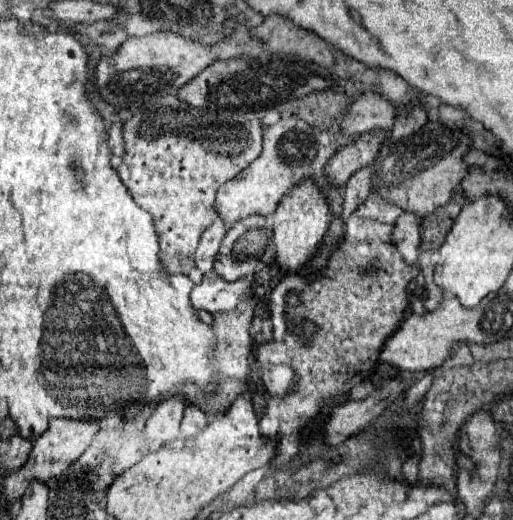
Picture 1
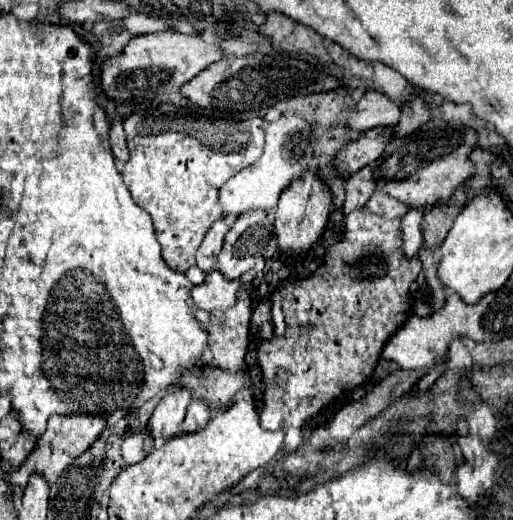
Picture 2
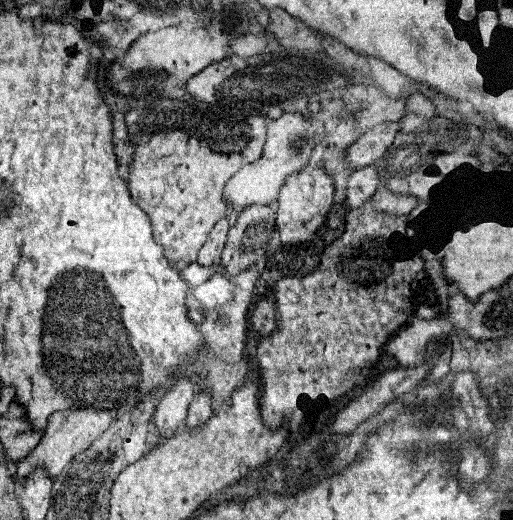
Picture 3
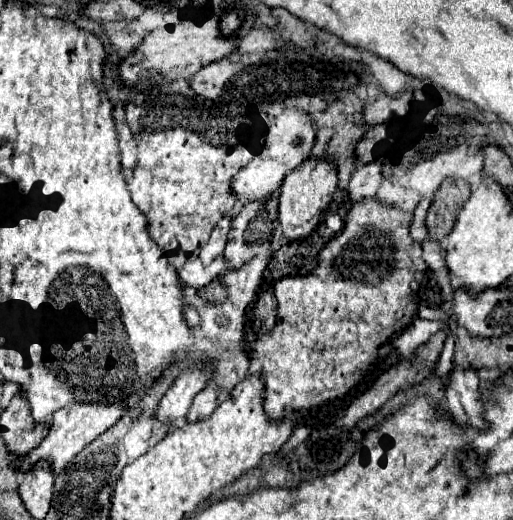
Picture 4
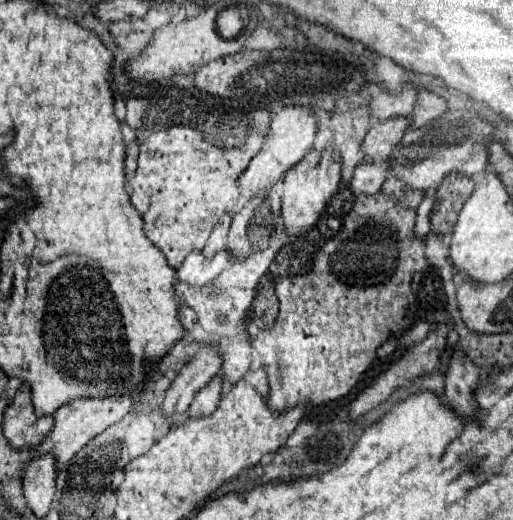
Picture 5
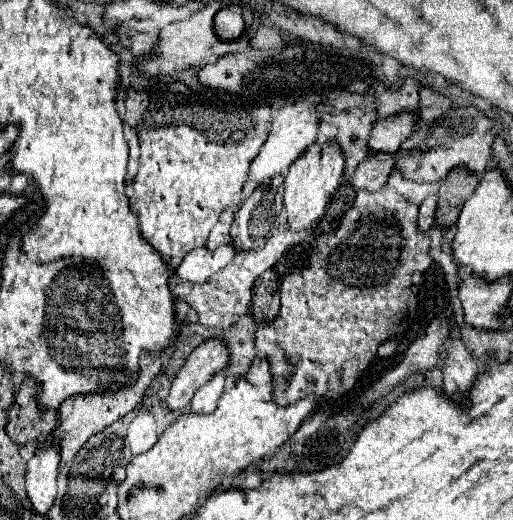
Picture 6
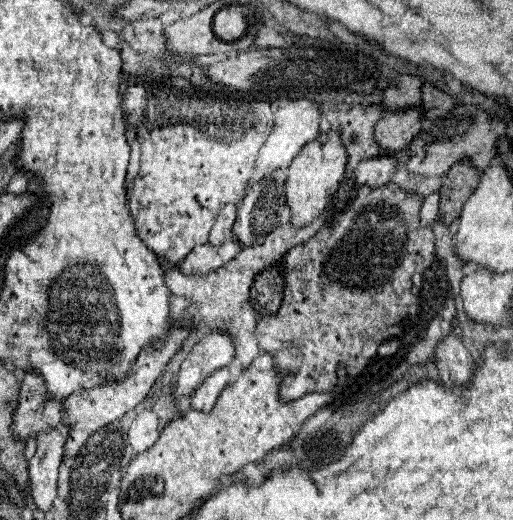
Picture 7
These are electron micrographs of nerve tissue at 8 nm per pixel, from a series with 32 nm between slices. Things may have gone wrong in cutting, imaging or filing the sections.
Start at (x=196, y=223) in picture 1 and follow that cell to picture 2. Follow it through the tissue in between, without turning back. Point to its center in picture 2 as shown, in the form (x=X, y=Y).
(x=180, y=157)

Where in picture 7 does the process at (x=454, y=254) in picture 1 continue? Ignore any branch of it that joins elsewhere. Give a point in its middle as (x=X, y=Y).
(x=498, y=227)

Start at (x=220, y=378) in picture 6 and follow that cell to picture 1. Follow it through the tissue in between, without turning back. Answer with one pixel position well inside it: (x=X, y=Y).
(x=194, y=420)

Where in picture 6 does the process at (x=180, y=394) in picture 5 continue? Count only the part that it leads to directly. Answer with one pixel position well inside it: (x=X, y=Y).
(x=212, y=355)

